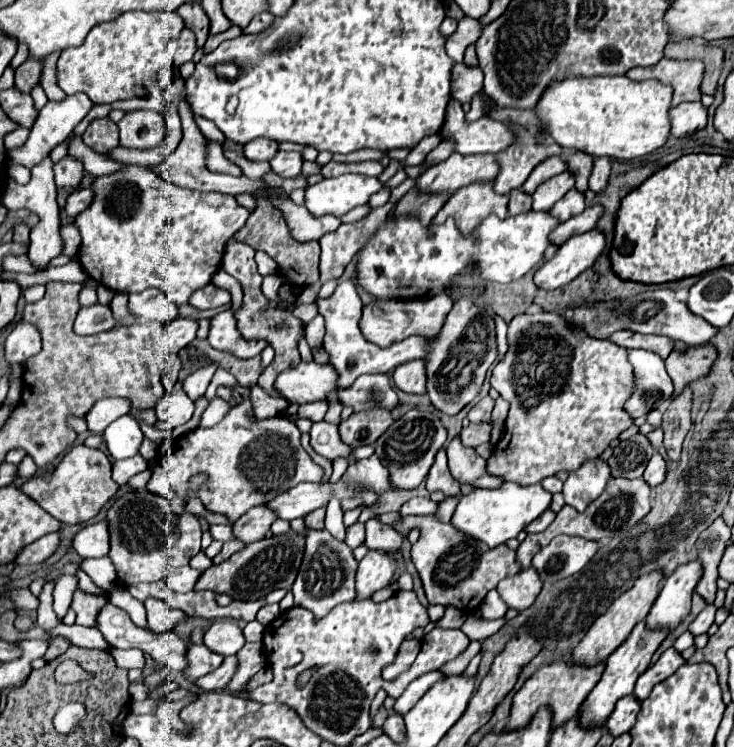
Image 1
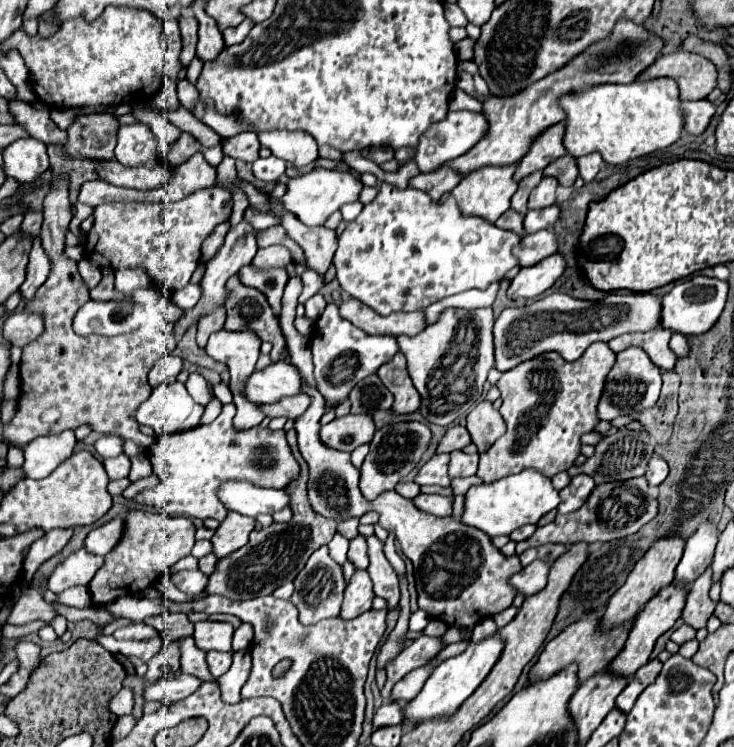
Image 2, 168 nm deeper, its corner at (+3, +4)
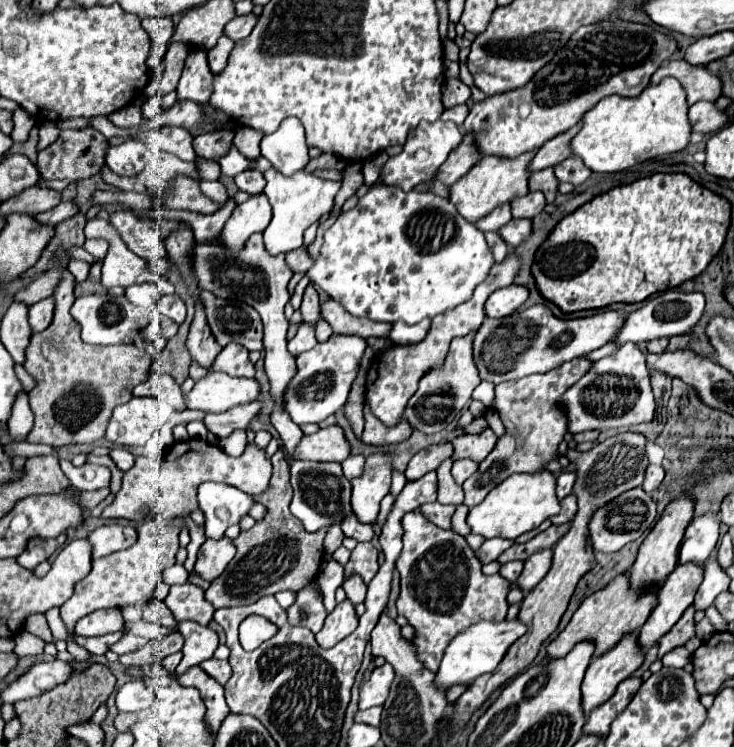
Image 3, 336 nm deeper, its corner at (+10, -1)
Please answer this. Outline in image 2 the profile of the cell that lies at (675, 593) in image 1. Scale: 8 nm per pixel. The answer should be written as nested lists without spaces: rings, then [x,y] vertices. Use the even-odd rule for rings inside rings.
[[[701,523],[697,531],[691,535],[691,539],[687,539],[685,553],[681,557],[681,563],[677,565],[675,581],[683,585],[693,583],[711,565],[715,543],[717,543],[717,527],[713,523]]]

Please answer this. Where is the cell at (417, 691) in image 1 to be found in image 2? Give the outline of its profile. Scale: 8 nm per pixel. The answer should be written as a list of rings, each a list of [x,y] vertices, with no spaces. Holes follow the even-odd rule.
[[[385,703],[373,715],[373,729],[401,725],[401,717],[403,717],[403,709],[399,703]]]

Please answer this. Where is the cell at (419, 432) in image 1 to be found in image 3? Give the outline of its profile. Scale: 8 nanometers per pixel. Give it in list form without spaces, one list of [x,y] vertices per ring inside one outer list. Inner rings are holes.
[[[374,452],[366,456],[364,472],[352,478],[352,510],[364,524],[372,524],[380,510],[380,500],[390,492],[392,456]]]

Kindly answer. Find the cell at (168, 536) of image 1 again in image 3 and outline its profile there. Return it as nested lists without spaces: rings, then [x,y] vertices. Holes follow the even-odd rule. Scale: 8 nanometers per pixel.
[[[144,520],[138,524],[138,540],[128,550],[120,550],[114,554],[108,554],[104,558],[98,558],[92,562],[90,574],[76,584],[74,596],[64,602],[62,606],[62,620],[68,628],[67,650],[77,661],[88,661],[90,653],[74,642],[74,626],[80,618],[88,616],[94,610],[100,608],[122,608],[126,604],[140,604],[144,606],[152,598],[152,590],[162,580],[162,574],[166,568],[170,568],[176,562],[176,552],[180,550],[178,534],[180,528],[172,526],[164,520]]]

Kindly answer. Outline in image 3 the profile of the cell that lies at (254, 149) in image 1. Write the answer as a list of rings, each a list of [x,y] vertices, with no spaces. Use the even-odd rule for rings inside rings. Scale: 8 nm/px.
[[[204,132],[194,138],[194,150],[202,158],[218,160],[230,152],[232,140],[234,140],[232,132]]]

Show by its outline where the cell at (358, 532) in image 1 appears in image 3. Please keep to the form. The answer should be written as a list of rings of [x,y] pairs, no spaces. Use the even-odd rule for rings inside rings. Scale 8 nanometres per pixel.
[[[348,576],[348,578],[344,580],[342,588],[346,590],[346,596],[350,598],[352,604],[364,602],[364,596],[366,596],[366,584],[364,584],[364,580],[360,580],[360,576]]]

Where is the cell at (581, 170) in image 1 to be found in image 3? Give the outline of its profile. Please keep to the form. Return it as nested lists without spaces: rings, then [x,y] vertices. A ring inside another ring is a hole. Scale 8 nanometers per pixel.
[[[544,168],[530,176],[530,190],[540,190],[546,196],[546,202],[554,202],[558,194],[558,180],[552,168]]]

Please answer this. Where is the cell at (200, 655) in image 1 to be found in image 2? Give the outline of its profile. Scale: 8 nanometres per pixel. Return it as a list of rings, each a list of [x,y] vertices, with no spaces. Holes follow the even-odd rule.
[[[217,651],[207,653],[207,663],[213,677],[221,677],[223,673],[227,673],[227,669],[231,667],[231,661],[233,661],[233,653],[217,653]]]

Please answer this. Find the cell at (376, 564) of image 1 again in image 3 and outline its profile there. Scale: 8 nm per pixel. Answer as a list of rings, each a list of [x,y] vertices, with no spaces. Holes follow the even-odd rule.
[[[346,598],[344,602],[340,602],[326,618],[324,628],[316,634],[316,642],[322,648],[332,648],[334,644],[338,644],[344,636],[348,636],[350,632],[354,632],[358,626],[358,616],[354,610],[354,604],[350,604],[350,600]]]

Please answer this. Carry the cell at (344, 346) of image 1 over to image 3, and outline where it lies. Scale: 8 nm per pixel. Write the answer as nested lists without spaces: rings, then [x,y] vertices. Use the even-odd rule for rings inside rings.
[[[332,334],[326,342],[316,344],[312,350],[302,352],[296,358],[298,374],[294,376],[294,380],[290,382],[290,386],[286,390],[286,410],[290,412],[290,418],[296,424],[300,424],[300,426],[306,422],[318,424],[346,404],[352,382],[358,376],[366,346],[368,344],[364,338]]]

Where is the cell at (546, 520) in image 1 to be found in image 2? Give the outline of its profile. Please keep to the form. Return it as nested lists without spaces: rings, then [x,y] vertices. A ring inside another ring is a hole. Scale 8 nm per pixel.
[[[523,525],[523,527],[519,527],[517,531],[513,531],[513,533],[509,535],[509,539],[511,539],[511,541],[515,541],[515,543],[525,541],[525,539],[529,539],[529,537],[533,535],[533,531],[535,531],[535,529],[537,529],[535,525]]]

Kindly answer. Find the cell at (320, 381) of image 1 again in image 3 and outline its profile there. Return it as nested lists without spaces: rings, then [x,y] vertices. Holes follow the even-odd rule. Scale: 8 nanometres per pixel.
[[[210,372],[206,378],[196,382],[192,392],[186,396],[186,406],[220,414],[232,406],[254,402],[258,396],[260,382],[256,378],[232,378],[224,372]]]

